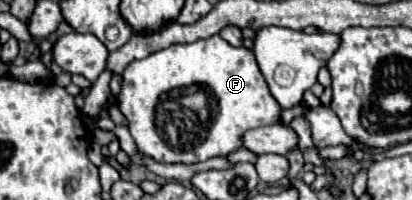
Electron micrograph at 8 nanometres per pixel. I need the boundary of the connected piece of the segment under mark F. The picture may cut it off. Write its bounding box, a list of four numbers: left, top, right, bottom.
[117,35,283,163]

